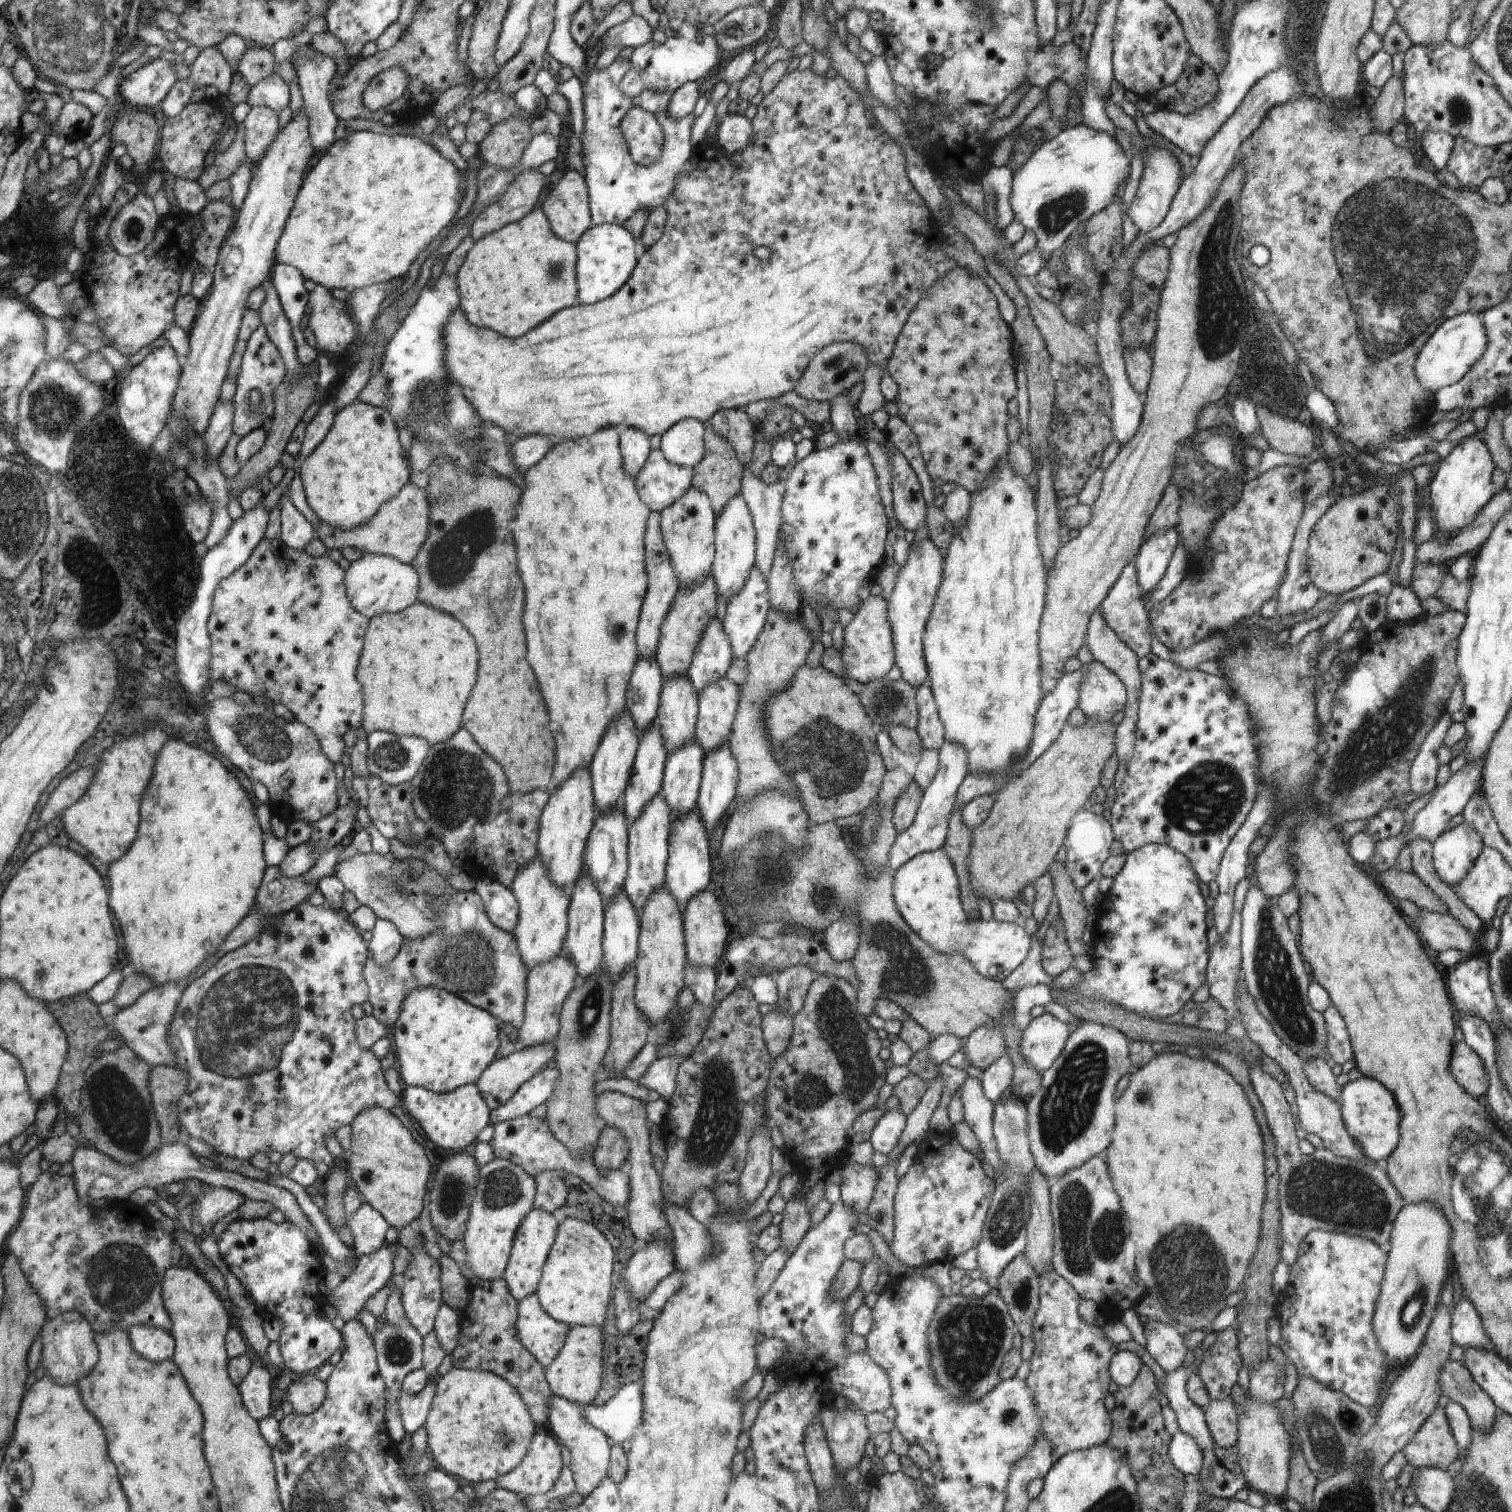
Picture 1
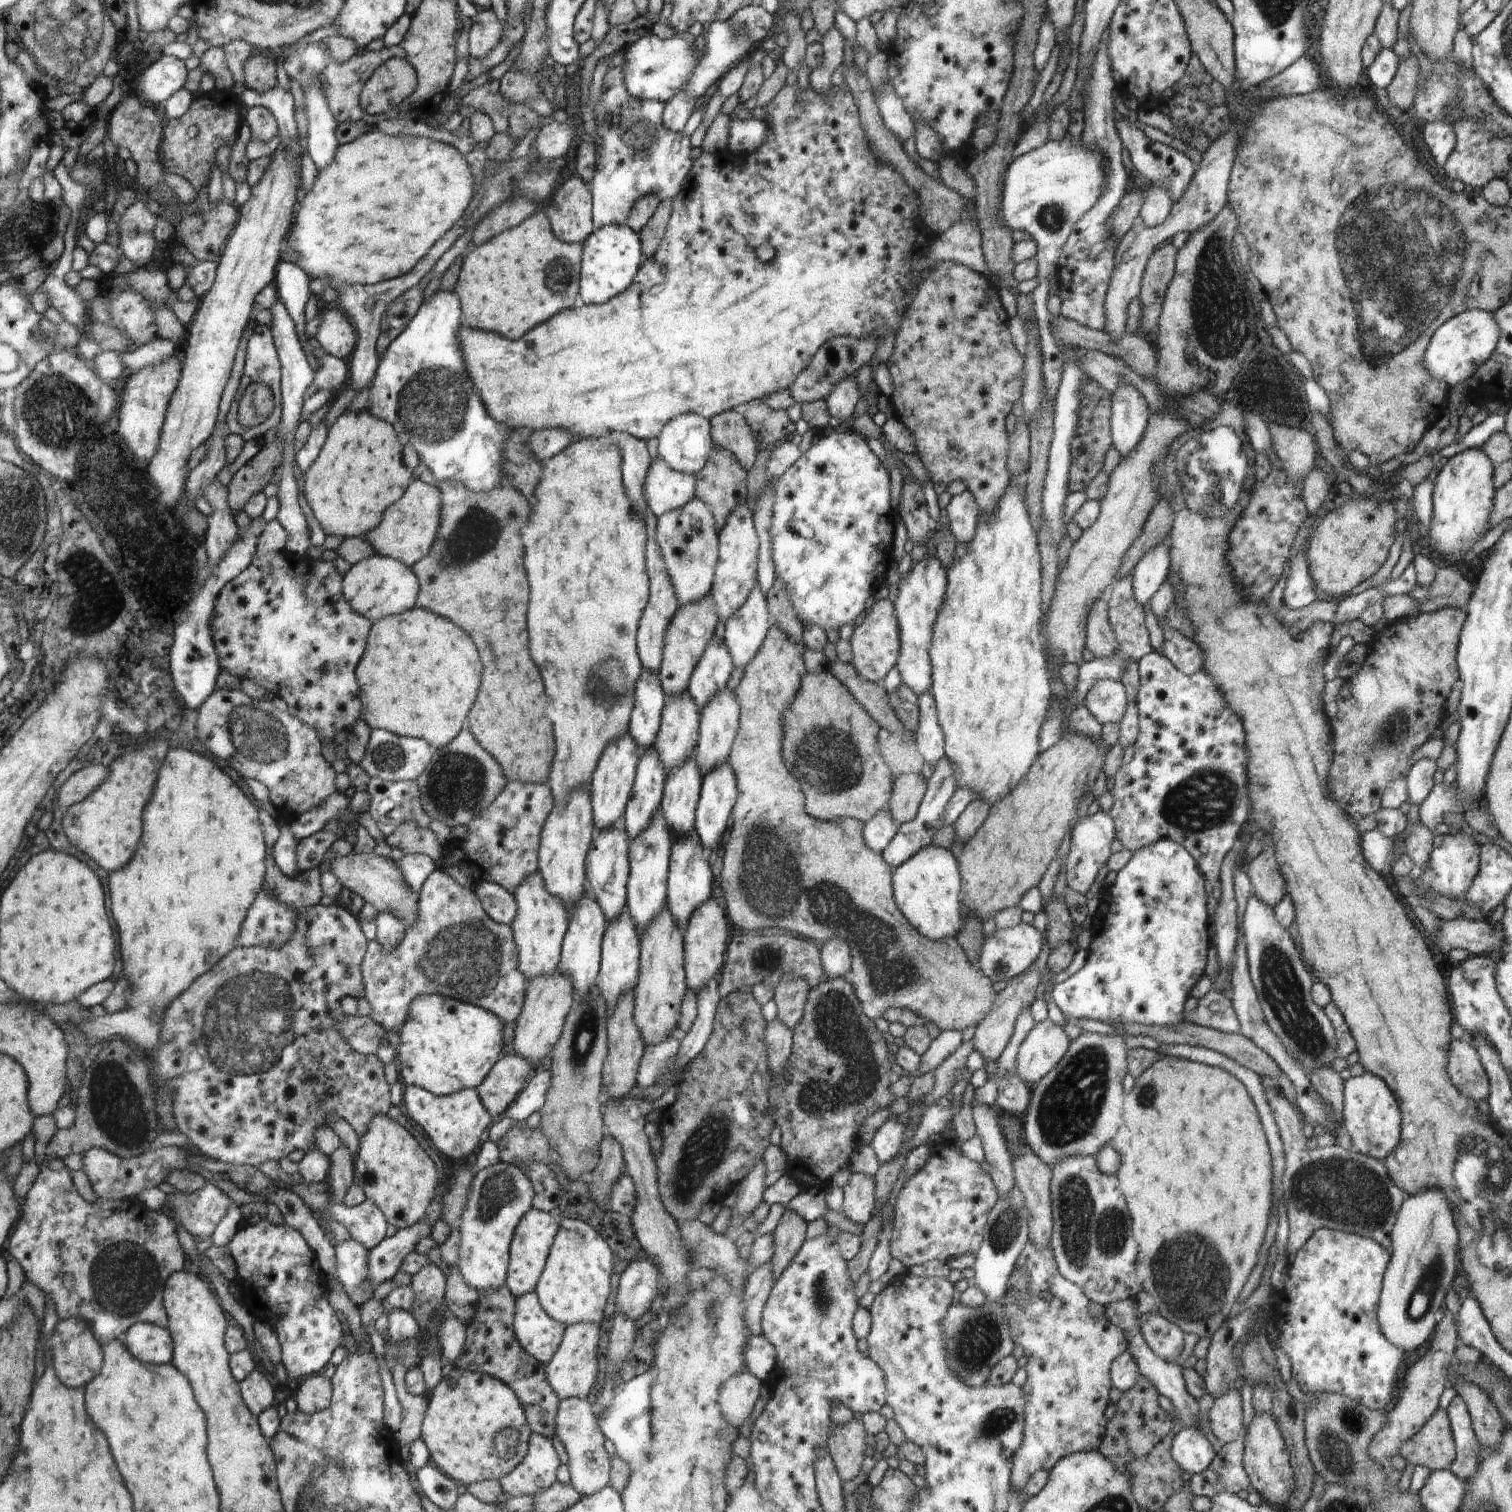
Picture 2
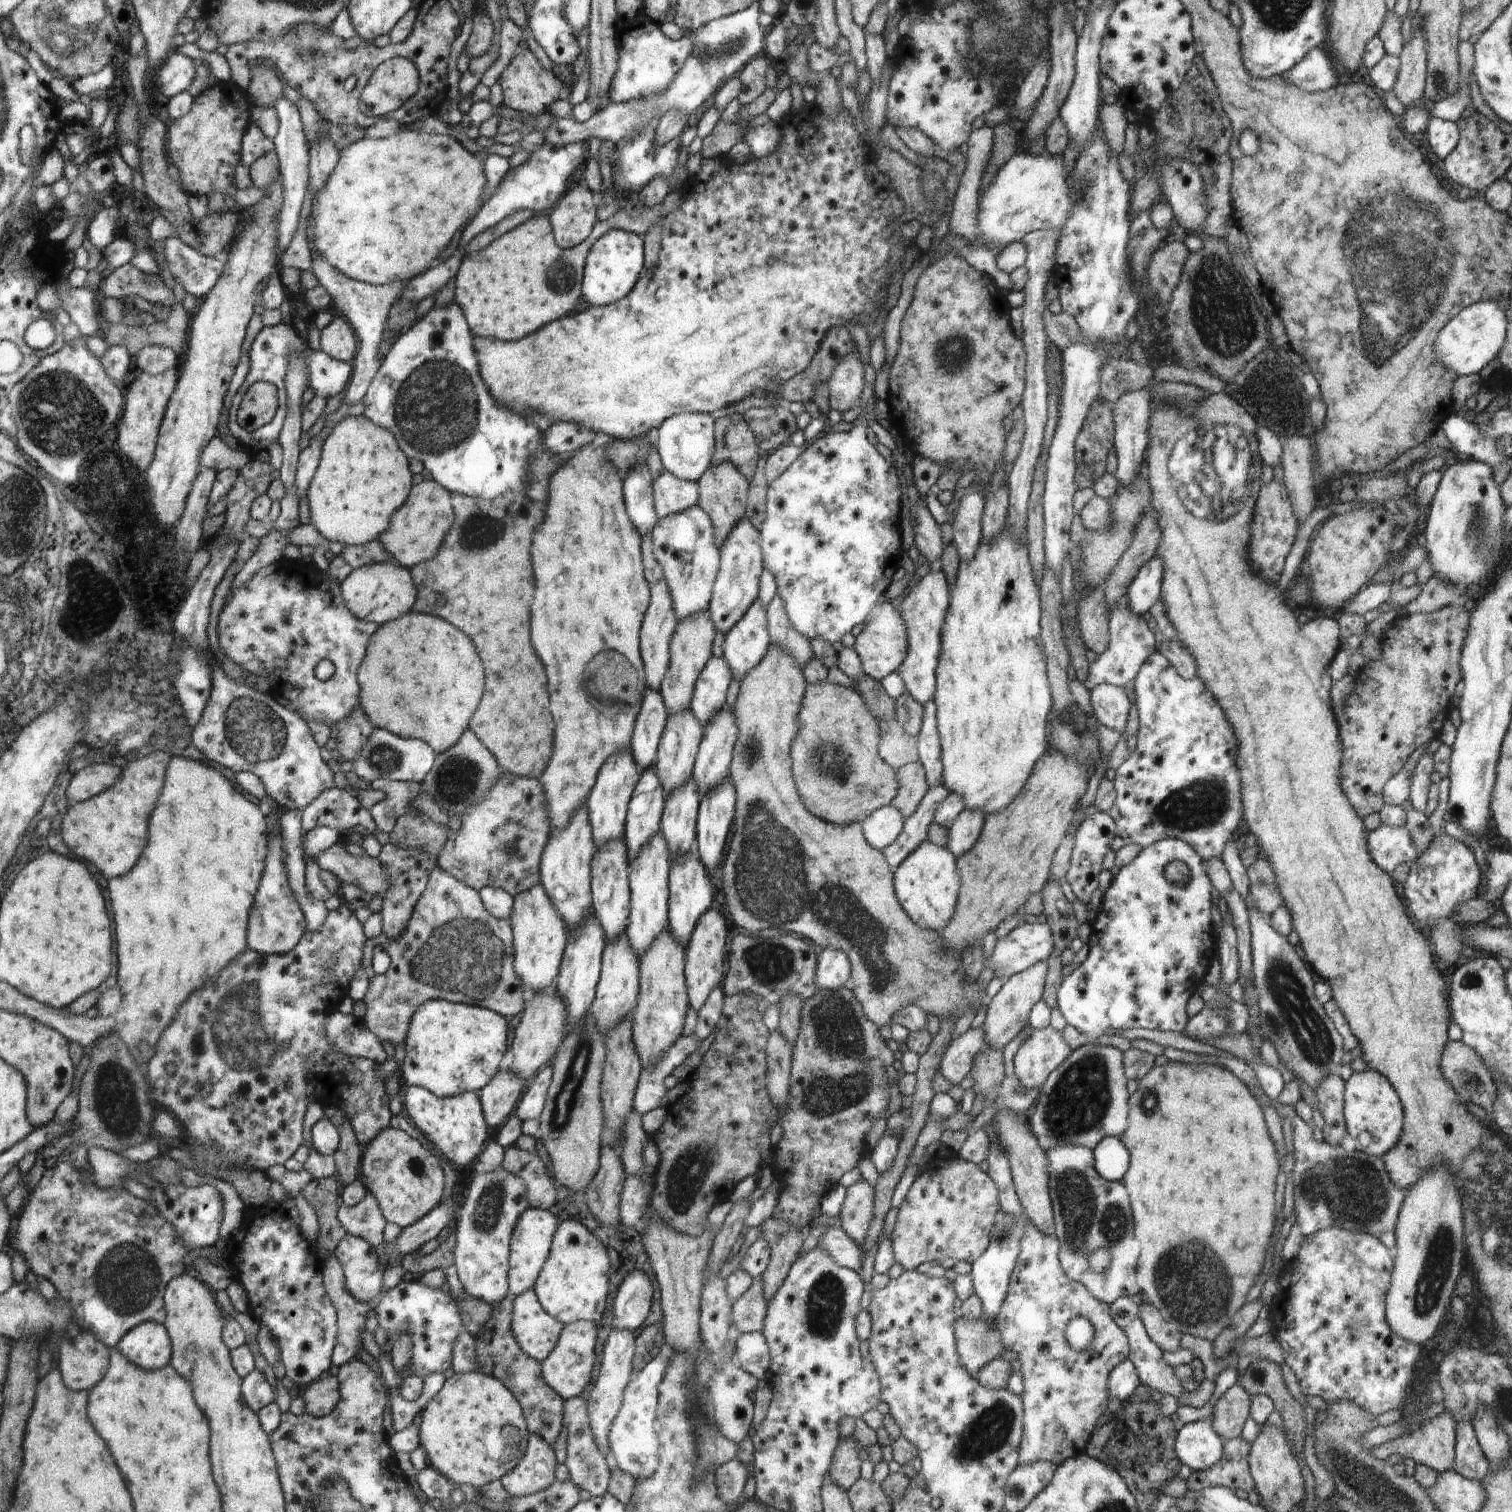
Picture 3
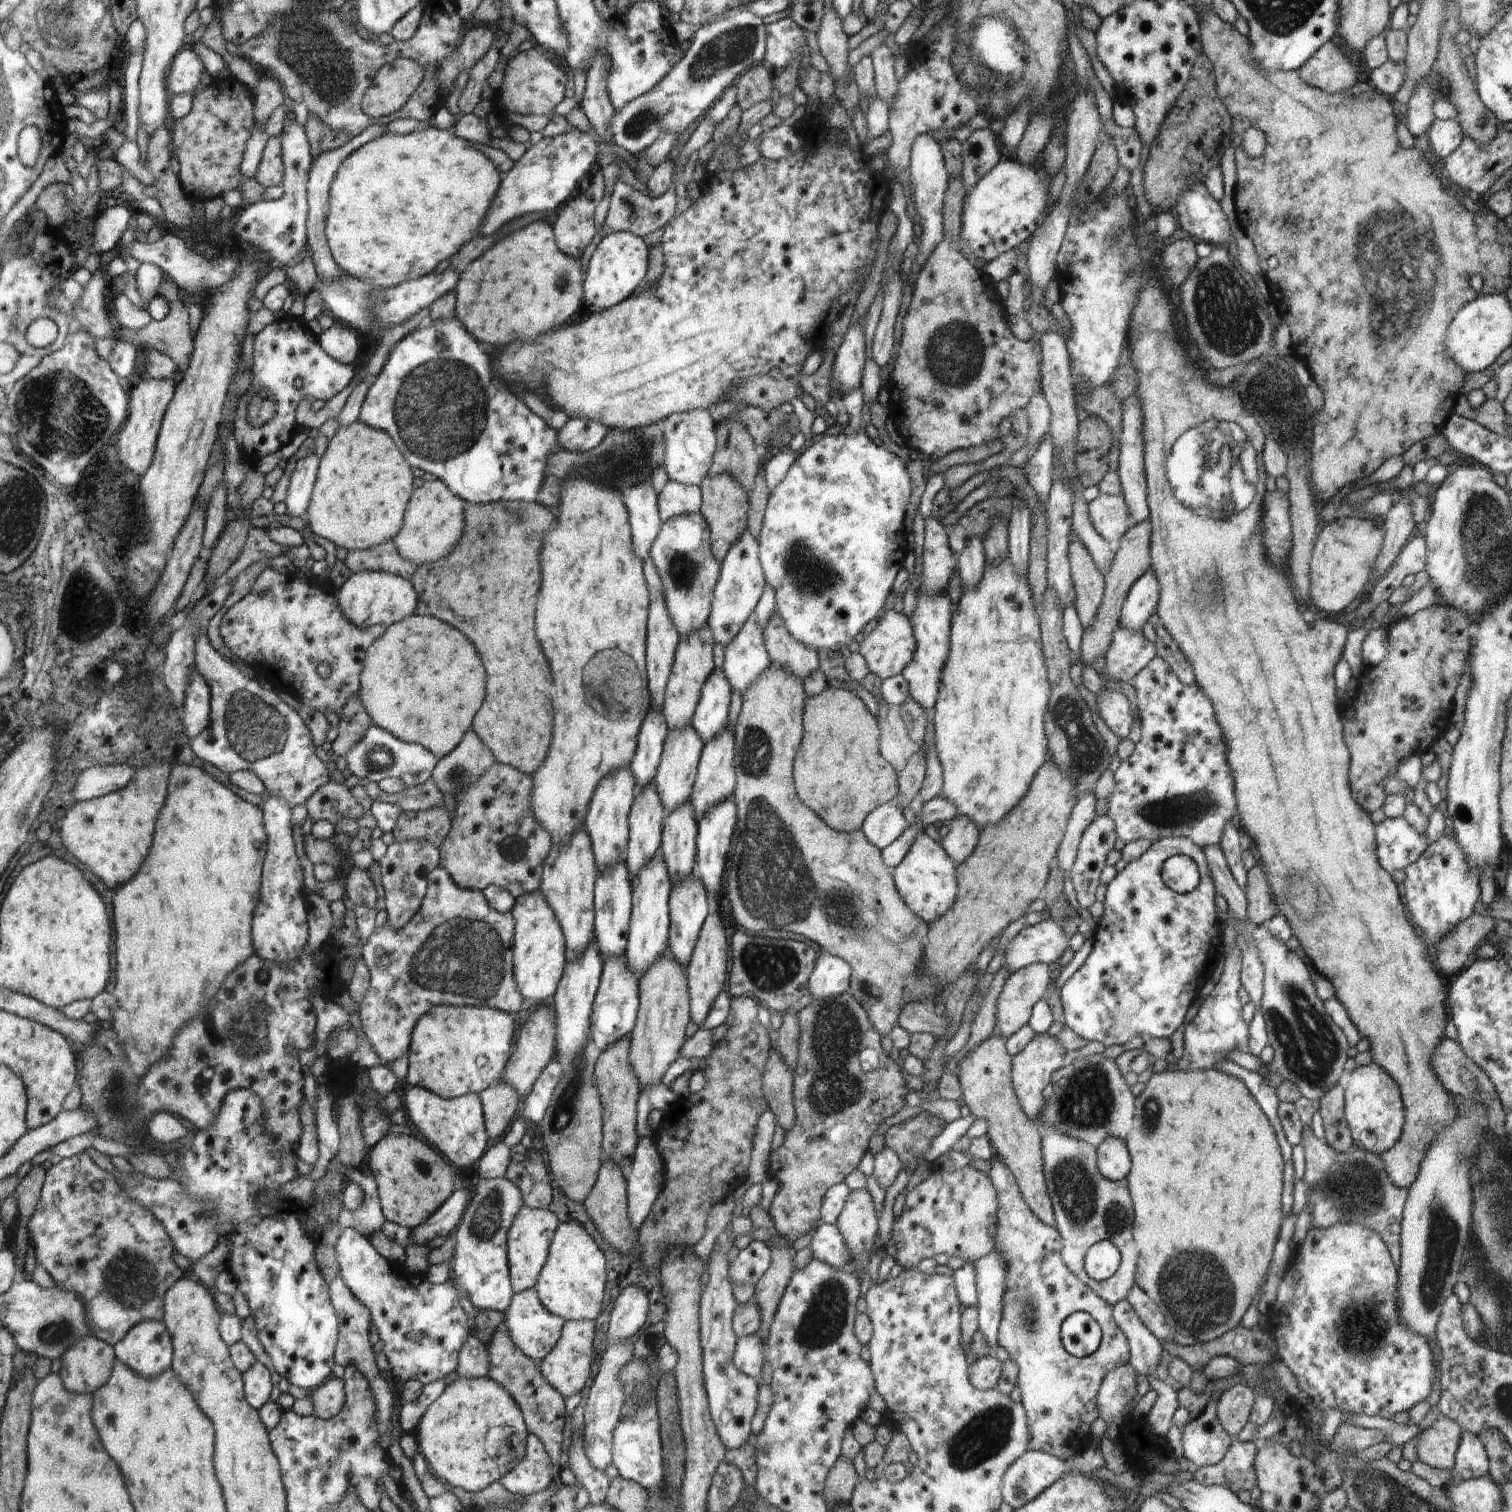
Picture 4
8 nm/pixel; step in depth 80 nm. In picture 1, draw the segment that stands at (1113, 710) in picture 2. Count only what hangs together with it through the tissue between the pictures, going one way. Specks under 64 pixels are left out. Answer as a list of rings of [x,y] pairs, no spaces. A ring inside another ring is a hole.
[[[1100,661],[1083,664],[1082,668],[1077,707],[1087,719],[1109,721],[1126,707],[1126,685]]]

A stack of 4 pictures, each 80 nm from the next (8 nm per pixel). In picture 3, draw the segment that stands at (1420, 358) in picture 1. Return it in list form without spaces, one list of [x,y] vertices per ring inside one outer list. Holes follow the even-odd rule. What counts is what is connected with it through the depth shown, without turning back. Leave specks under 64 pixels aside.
[[[1480,301],[1464,307],[1438,330],[1433,351],[1446,371],[1454,375],[1479,374],[1480,370],[1499,355],[1505,341],[1508,324],[1506,310],[1497,302]]]

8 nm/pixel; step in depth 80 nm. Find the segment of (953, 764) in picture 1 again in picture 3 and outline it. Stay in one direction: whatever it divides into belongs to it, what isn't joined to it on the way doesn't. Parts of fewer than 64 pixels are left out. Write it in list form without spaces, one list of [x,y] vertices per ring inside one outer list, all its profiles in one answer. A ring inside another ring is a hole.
[[[943,782],[928,789],[916,812],[904,820],[900,836],[881,850],[887,857],[892,870],[896,870],[909,854],[928,840],[928,827],[934,821],[936,809],[950,793]]]

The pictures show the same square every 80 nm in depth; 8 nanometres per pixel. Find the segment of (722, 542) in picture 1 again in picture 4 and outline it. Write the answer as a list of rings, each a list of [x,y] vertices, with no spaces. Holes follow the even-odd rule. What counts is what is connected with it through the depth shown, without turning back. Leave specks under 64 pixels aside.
[[[744,531],[742,538],[730,548],[721,562],[719,579],[713,590],[708,626],[712,629],[717,643],[726,648],[734,640],[758,606],[766,584],[766,574],[759,560],[759,540],[750,531]]]

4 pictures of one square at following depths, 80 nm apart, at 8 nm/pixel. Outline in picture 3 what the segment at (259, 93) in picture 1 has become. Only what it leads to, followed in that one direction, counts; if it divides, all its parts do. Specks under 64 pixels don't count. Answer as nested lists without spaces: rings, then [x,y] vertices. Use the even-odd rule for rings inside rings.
[[[280,95],[279,99],[276,99],[271,106],[274,107],[278,118],[278,132],[273,141],[274,151],[279,157],[279,176],[282,178],[280,184],[285,190],[283,206],[279,212],[279,247],[283,253],[288,248],[292,236],[296,234],[298,228],[300,211],[302,204],[304,204],[304,194],[306,194],[306,186],[309,183],[309,150],[306,147],[303,123],[297,106],[283,95]]]

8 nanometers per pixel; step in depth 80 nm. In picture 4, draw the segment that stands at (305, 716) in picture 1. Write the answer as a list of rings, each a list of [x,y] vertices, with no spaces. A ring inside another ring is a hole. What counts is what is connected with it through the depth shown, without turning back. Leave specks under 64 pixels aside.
[[[266,567],[250,592],[225,614],[220,630],[226,646],[248,664],[249,670],[266,678],[266,662],[270,662],[274,683],[281,689],[314,710],[323,713],[330,710],[340,716],[347,702],[359,694],[359,676],[366,651],[387,627],[358,626],[349,621],[336,600],[332,583],[318,576],[312,574],[301,580],[297,572],[283,574]],[[260,658],[264,664],[260,664]],[[320,662],[332,666],[328,680],[316,673]]]

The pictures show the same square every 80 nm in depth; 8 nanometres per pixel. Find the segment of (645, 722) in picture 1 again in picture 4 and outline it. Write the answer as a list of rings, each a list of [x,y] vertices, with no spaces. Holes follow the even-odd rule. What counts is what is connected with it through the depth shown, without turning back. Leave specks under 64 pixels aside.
[[[652,707],[640,725],[636,750],[629,764],[641,788],[654,778],[668,731],[663,712]]]

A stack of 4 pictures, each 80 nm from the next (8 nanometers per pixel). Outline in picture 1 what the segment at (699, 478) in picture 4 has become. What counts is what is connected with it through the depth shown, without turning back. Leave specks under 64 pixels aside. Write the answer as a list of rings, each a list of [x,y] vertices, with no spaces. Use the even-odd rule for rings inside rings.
[[[682,419],[662,435],[660,449],[672,463],[694,470],[706,452],[704,433],[703,422]]]

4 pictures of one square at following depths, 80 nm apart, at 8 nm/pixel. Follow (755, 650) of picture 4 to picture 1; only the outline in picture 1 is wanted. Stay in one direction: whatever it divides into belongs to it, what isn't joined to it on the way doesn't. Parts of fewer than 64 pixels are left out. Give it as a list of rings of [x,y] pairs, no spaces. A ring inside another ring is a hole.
[[[754,566],[751,568],[750,575],[747,576],[741,591],[727,602],[721,618],[734,658],[745,658],[746,655],[750,654],[751,648],[758,642],[758,638],[766,626],[767,614],[771,609],[767,577],[758,567]]]

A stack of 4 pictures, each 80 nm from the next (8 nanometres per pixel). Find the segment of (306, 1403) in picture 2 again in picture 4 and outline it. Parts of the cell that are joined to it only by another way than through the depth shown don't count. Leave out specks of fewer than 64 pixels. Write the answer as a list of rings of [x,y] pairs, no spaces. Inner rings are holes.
[[[332,1377],[322,1386],[316,1387],[309,1396],[313,1404],[313,1415],[331,1419],[339,1414],[346,1404],[346,1388],[341,1378]]]

